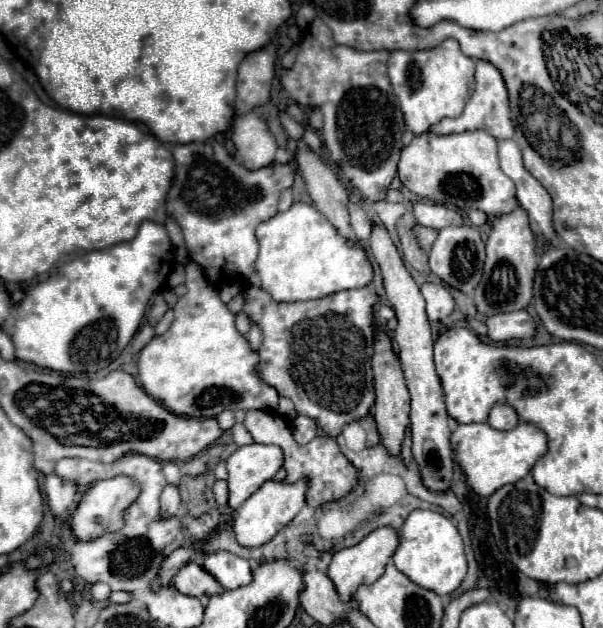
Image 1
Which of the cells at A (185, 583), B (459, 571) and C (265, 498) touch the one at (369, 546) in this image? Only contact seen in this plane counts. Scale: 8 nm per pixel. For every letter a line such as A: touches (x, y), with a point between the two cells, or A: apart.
A: apart
B: touches (397, 546)
C: apart

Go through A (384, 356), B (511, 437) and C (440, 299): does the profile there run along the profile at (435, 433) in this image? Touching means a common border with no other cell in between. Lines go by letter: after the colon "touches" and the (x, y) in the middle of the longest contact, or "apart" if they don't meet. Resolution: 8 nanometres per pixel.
A: touches (404, 377)
B: touches (451, 447)
C: touches (425, 306)

